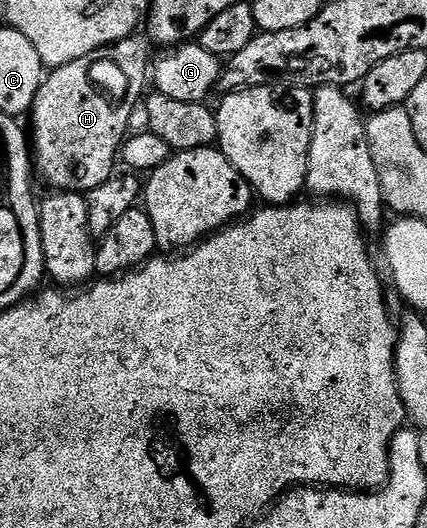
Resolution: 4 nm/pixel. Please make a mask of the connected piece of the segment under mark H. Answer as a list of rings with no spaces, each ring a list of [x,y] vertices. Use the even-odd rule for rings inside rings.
[[[136,32],[111,46],[102,46],[91,52],[89,58],[73,60],[69,64],[50,71],[43,87],[37,92],[35,105],[31,108],[30,117],[35,118],[35,134],[33,130],[33,166],[36,171],[43,170],[43,178],[55,192],[86,192],[97,188],[97,184],[105,184],[105,180],[114,177],[115,164],[118,165],[123,143],[131,128],[129,124],[133,116],[135,104],[144,97],[145,86],[149,84],[149,75],[153,57],[153,43],[143,32]],[[112,58],[127,74],[129,88],[127,97],[122,101],[113,101],[100,90],[90,78],[92,62]]]

